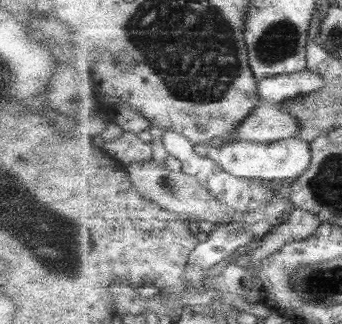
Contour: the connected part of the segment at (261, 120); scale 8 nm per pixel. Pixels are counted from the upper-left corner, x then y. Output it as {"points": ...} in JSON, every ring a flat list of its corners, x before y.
{"points":[[263,101,258,109,237,128,237,141,249,141,258,143,281,142,293,137,297,137,300,131,300,122,285,112,281,105,269,101]]}

